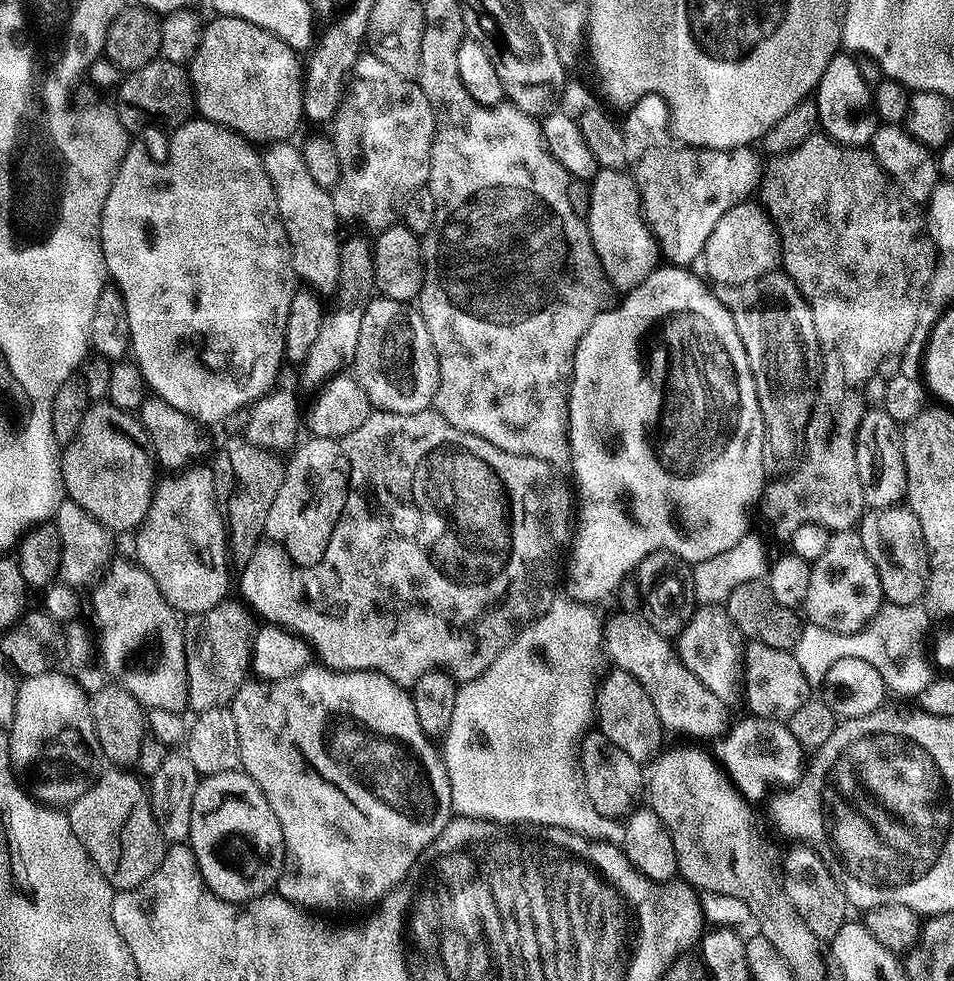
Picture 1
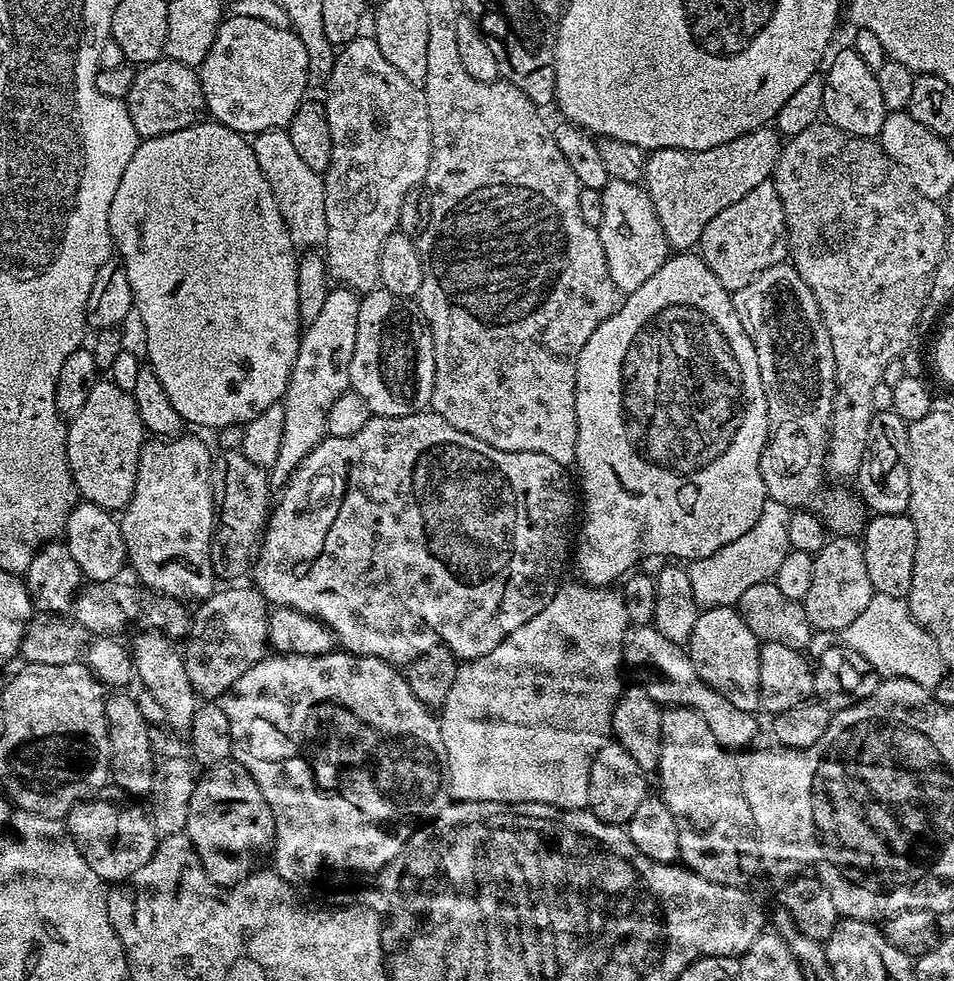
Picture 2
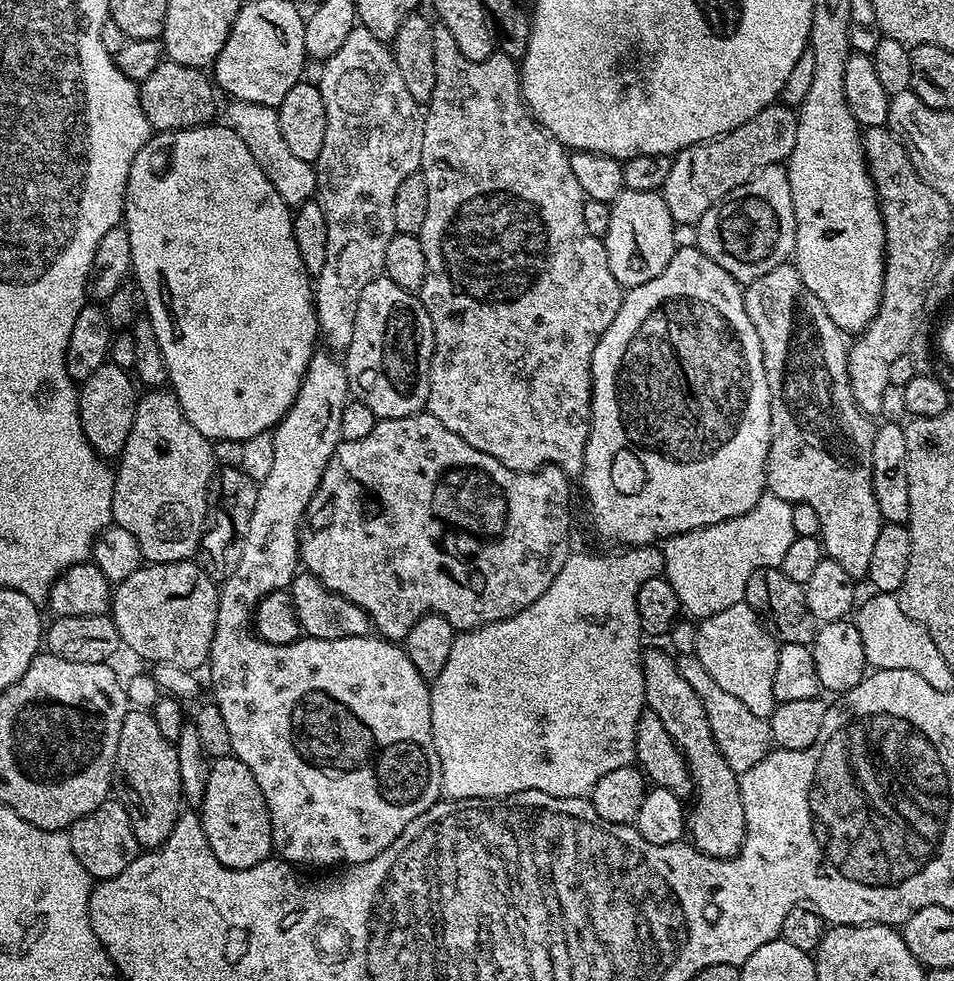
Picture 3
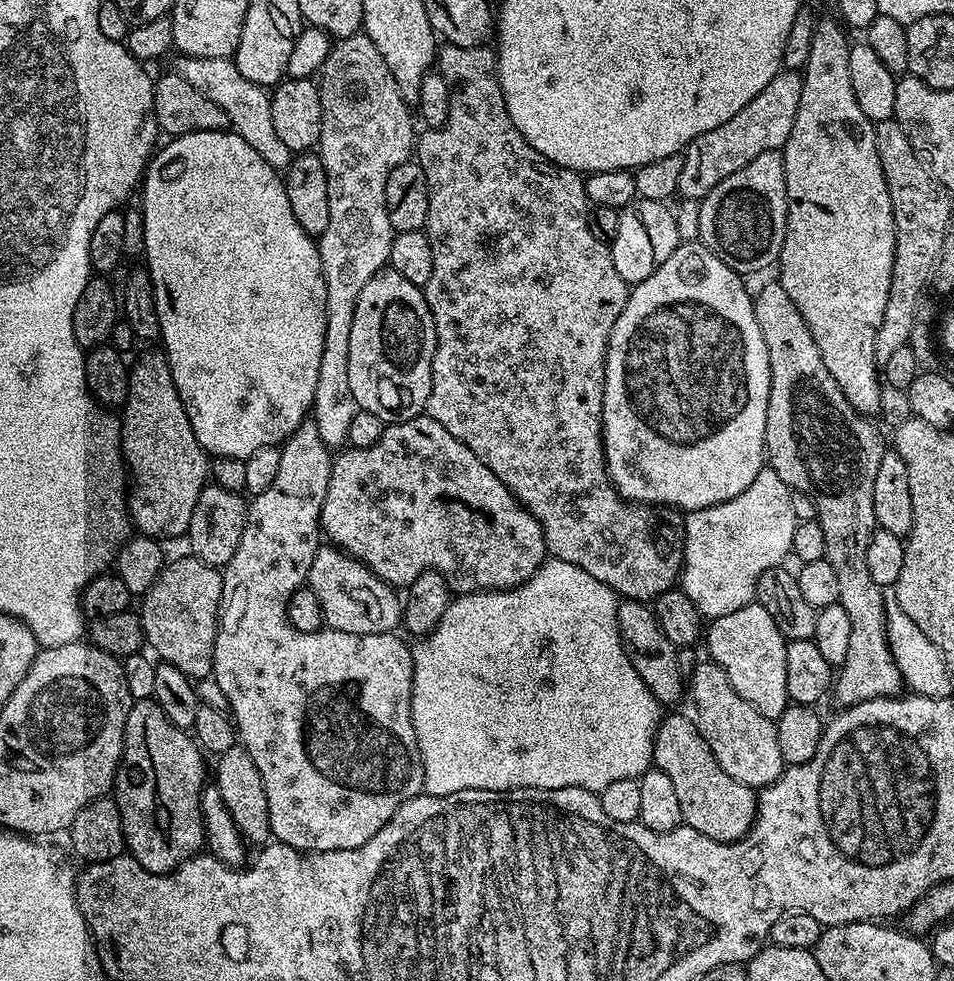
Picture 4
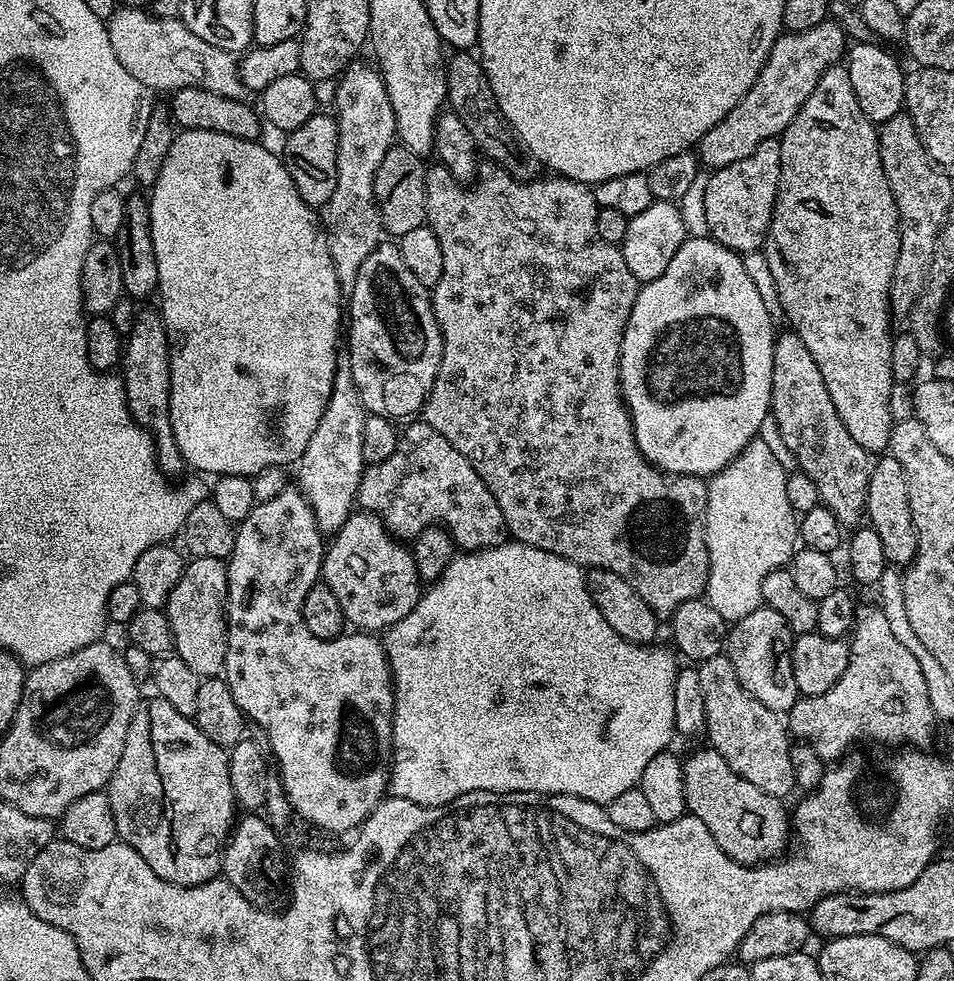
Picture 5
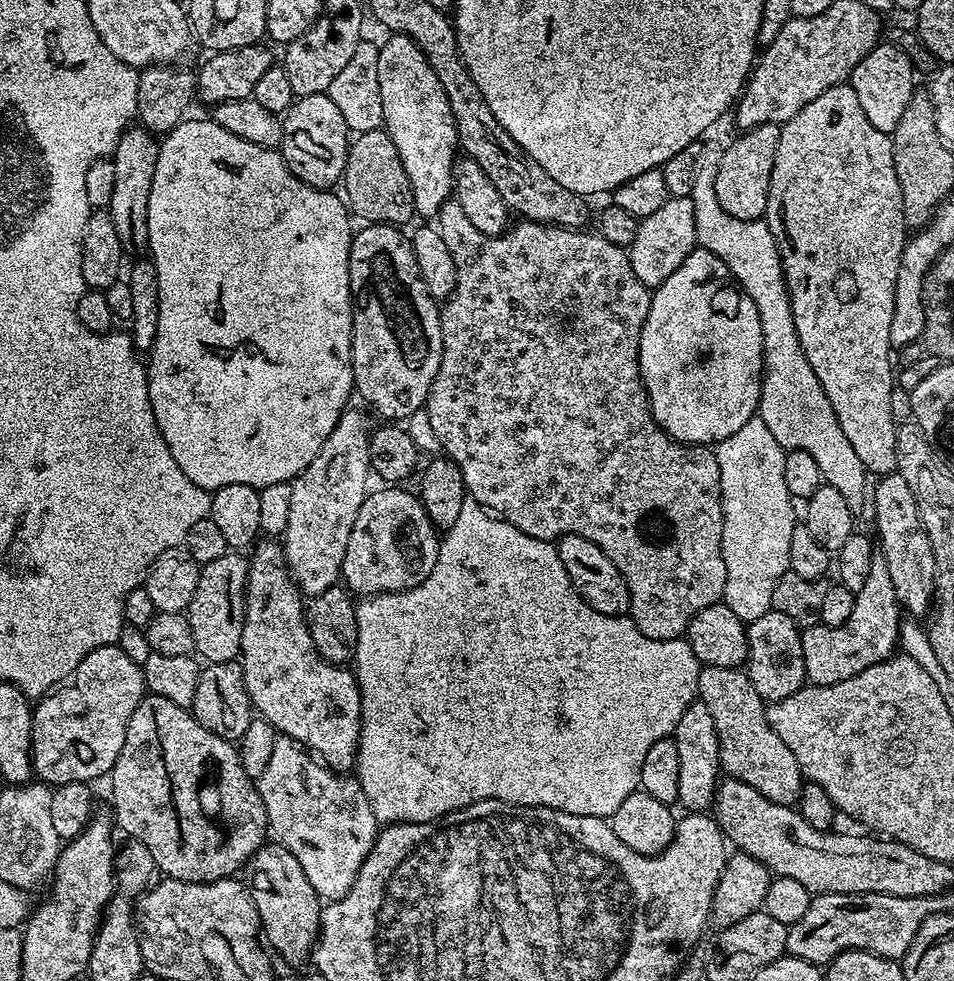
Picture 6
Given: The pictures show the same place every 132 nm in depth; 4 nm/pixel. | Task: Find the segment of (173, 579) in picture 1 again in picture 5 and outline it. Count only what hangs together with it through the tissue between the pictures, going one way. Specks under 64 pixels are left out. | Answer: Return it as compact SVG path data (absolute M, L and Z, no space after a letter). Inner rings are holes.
M141 307L134 318L134 326L126 334L126 343L122 348L122 379L126 390L128 412L137 424L141 424L156 441L156 460L160 463L165 477L173 478L186 465L178 450L178 442L172 437L170 426L170 350L164 317L155 307Z

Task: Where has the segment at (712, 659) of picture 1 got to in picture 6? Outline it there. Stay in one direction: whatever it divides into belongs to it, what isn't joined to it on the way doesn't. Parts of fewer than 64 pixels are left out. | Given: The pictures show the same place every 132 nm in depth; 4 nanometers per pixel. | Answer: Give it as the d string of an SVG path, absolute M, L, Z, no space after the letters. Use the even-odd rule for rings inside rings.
M767 612L762 618L751 621L748 629L748 659L746 671L754 690L764 701L771 702L790 698L799 688L806 684L806 662L802 658L801 628L786 614Z

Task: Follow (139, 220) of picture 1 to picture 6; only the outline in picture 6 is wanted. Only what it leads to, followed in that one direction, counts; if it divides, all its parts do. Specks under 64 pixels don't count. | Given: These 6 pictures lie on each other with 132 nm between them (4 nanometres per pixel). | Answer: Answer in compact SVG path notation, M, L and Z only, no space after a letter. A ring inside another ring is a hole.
M184 118L171 132L160 140L158 166L154 166L154 186L150 186L150 202L148 203L148 246L150 259L158 274L158 334L154 338L150 355L146 360L148 369L148 389L150 390L150 406L154 410L154 418L158 422L158 430L162 430L162 438L166 438L166 446L170 446L170 454L174 454L174 462L178 462L178 470L186 474L190 482L194 482L196 489L206 488L215 490L222 486L250 486L257 490L275 484L287 484L295 480L297 474L306 470L310 462L322 450L322 442L330 438L330 430L338 426L338 418L349 407L348 399L354 396L354 370L352 369L352 287L350 286L350 246L354 235L353 221L350 219L349 209L345 201L335 191L315 188L302 182L292 171L287 162L275 148L254 146L254 142L246 142L246 138L238 138L238 134L230 134L230 130L222 130L222 126L215 124L211 118L204 120L190 120Z

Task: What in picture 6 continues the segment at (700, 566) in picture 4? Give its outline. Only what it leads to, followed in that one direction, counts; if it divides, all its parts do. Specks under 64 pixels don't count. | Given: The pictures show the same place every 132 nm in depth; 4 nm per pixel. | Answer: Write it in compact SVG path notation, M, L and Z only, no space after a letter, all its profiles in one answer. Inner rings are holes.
M757 414L749 418L739 430L734 430L730 438L715 445L714 451L720 471L720 505L724 511L722 558L726 562L726 586L723 603L728 604L740 620L751 622L772 611L774 586L778 586L778 578L789 571L790 534L798 526L798 516L792 513L794 501L786 490L786 477L782 475L786 450L778 438L770 434L766 422L762 422Z

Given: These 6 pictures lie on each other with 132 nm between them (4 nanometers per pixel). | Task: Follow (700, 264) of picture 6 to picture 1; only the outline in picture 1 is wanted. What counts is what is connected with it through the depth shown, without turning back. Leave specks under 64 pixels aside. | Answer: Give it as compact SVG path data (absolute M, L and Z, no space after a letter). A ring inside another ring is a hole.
M684 266L657 267L638 287L621 299L624 301L620 305L617 303L594 318L594 326L586 330L578 346L572 371L572 387L568 389L568 441L572 451L570 469L576 475L574 488L578 493L574 535L570 541L570 555L566 560L566 575L562 580L563 591L564 588L568 591L565 593L569 600L595 605L596 600L606 599L611 592L613 595L620 583L629 579L652 552L669 552L679 560L694 565L706 558L714 558L714 554L722 554L722 550L730 550L734 542L749 535L748 511L755 504L757 507L766 487L764 419L748 355L742 346L742 338L738 338L738 326L734 326L734 318L728 307L701 280Z

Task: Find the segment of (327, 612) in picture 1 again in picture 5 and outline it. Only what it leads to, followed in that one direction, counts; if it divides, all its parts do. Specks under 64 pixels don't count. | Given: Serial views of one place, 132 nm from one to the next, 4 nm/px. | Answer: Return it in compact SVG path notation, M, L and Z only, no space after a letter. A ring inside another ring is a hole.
M423 422L412 424L408 429L400 432L400 441L394 450L394 454L390 454L390 458L386 458L386 462L378 462L377 464L369 464L364 469L358 492L356 494L356 504L363 511L372 512L378 517L388 528L388 531L401 542L411 542L416 536L422 534L422 530L426 530L431 524L438 524L445 528L452 535L452 542L457 549L476 552L480 548L493 548L499 544L505 543L506 537L509 535L506 522L502 518L502 510L498 510L498 502L494 502L494 494L490 494L490 490L486 490L486 482L482 482L482 478L478 478L478 474L474 470L474 466L470 466L470 462L466 458L462 458L462 454L458 454L458 450L454 450L454 446L450 446L450 442L446 442L446 438L442 438L442 434L438 434L438 430L434 430L434 426Z

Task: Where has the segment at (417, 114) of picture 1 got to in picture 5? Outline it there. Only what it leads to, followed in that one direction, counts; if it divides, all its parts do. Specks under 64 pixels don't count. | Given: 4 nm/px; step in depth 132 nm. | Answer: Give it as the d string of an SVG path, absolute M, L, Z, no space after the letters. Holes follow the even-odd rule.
M353 62L340 73L334 99L334 119L338 134L336 185L322 212L322 227L328 238L341 289L350 290L367 255L382 243L380 211L374 194L374 174L382 158L393 148L396 135L394 108L386 94L384 79L371 63ZM347 354L337 355L334 386L330 390L326 410L322 410L322 419L318 421L306 450L300 455L300 469L294 472L295 479L296 476L300 479L298 487L308 499L321 533L335 534L354 511L358 486L366 467L362 458L362 422L365 415L358 386L354 386L350 358Z

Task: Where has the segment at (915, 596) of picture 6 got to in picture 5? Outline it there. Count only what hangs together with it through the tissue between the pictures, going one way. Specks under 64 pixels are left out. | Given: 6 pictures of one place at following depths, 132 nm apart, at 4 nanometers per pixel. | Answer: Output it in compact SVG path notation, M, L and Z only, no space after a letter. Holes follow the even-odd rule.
M884 454L873 463L872 473L868 479L864 511L867 523L882 542L882 550L886 550L889 565L911 564L918 550L918 534L914 526L914 518L910 514L910 490L906 486L906 470L902 470L898 458Z

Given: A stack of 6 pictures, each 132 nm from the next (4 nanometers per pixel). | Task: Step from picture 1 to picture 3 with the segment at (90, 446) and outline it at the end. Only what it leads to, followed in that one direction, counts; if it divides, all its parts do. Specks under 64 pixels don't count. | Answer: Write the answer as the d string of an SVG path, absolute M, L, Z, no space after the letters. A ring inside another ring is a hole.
M111 362L98 366L98 370L94 370L94 374L90 374L90 378L86 378L79 385L82 430L90 446L99 456L119 457L121 450L126 446L126 438L130 434L130 426L134 426L136 413L138 391L136 392L135 387L137 388L137 385L133 377L125 369Z

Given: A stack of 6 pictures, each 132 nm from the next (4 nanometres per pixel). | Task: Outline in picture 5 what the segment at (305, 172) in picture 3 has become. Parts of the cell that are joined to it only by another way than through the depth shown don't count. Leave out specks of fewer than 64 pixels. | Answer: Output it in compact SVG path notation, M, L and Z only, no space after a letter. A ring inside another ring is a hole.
M120 6L108 17L106 27L118 62L122 62L122 66L126 66L126 70L130 70L130 74L153 93L171 94L178 88L201 88L214 90L214 94L222 94L226 98L245 99L246 89L240 77L237 57L226 50L218 50L218 46L210 46L210 42L202 42L202 38L189 30L183 19L153 16L151 11L143 8Z

